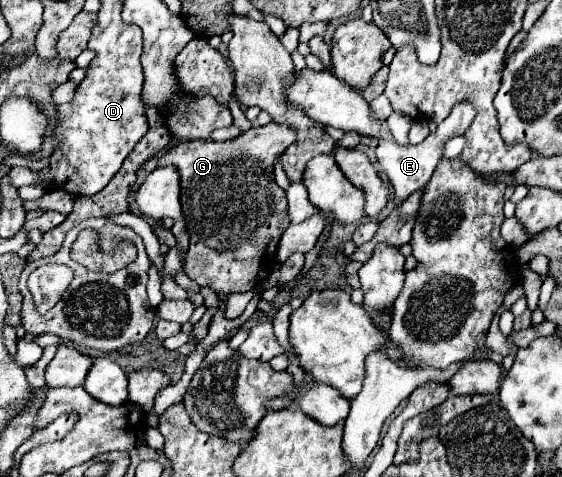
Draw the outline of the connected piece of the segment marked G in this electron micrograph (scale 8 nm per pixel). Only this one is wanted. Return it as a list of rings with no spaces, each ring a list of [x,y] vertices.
[[[271,122],[261,128],[251,128],[227,142],[179,142],[159,158],[159,166],[175,164],[181,174],[183,216],[191,238],[189,250],[185,254],[185,272],[199,286],[211,286],[215,292],[219,292],[219,298],[259,288],[259,284],[263,284],[273,272],[279,238],[289,226],[287,198],[285,192],[275,184],[273,164],[283,154],[283,150],[291,146],[291,142],[295,142],[295,136],[297,132],[291,126]]]

